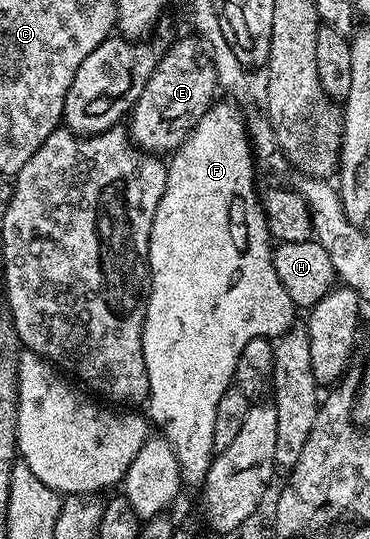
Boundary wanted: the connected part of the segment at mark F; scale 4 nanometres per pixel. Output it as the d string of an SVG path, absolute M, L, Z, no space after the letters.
M214 104L210 107L198 125L186 136L186 139L167 161L167 183L163 199L159 199L159 207L155 211L155 219L151 227L149 240L149 302L145 312L143 327L143 359L147 363L147 379L149 380L149 396L147 417L150 422L165 421L163 436L169 445L177 452L177 462L181 468L181 480L186 486L200 486L205 480L215 456L213 440L215 439L215 407L219 407L219 399L234 384L237 375L239 355L243 355L243 347L252 337L268 337L278 339L295 325L293 313L295 306L291 295L279 283L279 275L273 266L274 246L271 244L269 228L265 226L265 211L259 200L259 193L253 190L254 152L247 136L246 122L237 114L233 105Z

